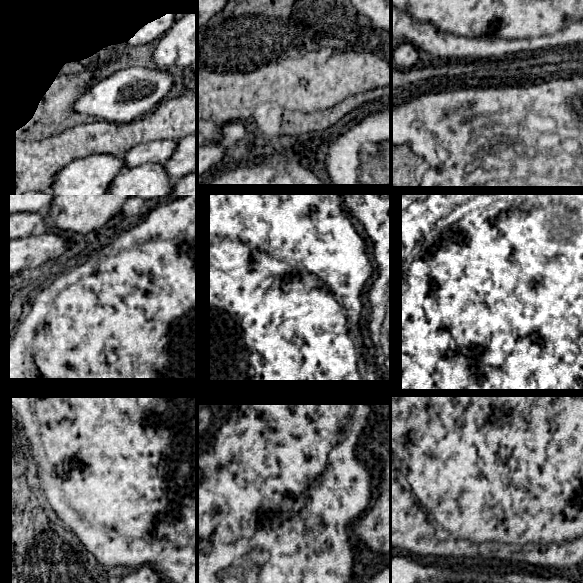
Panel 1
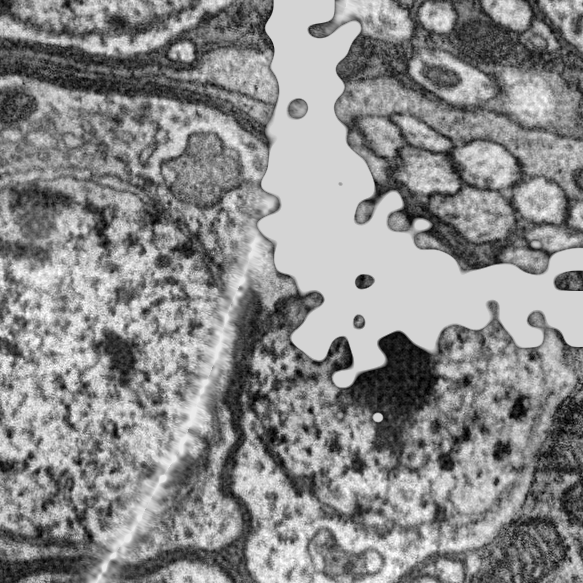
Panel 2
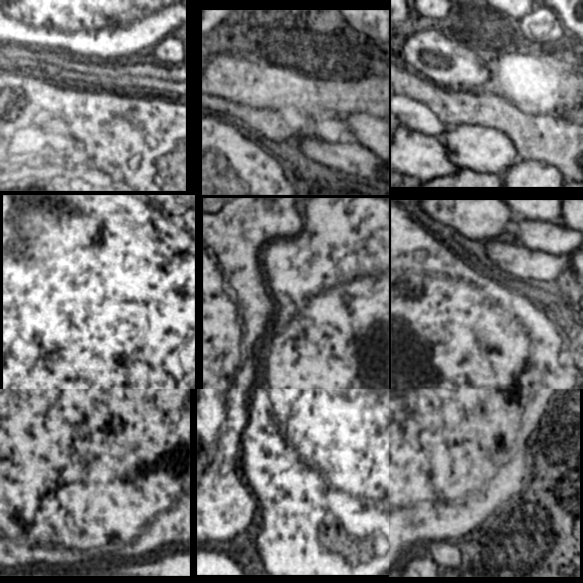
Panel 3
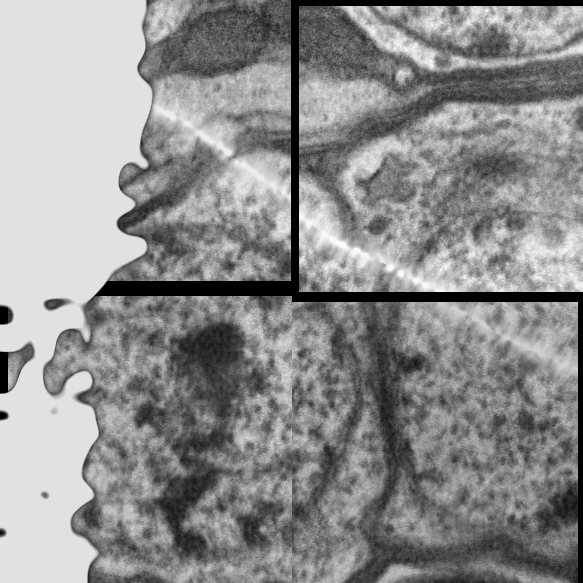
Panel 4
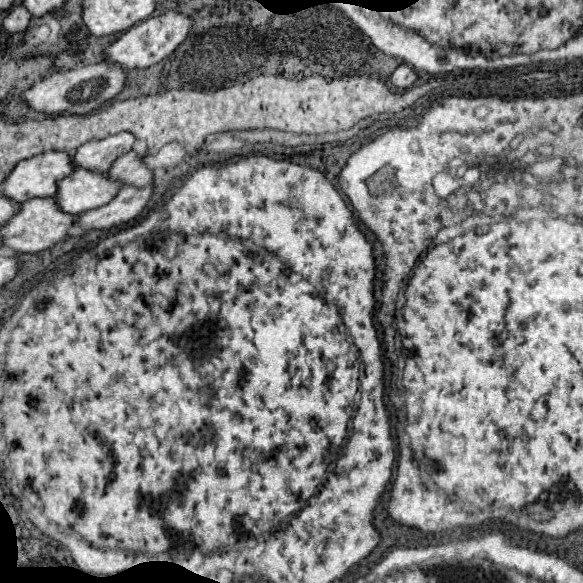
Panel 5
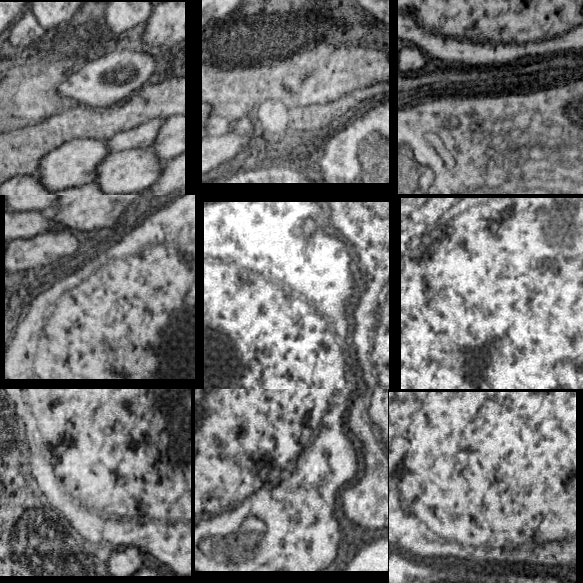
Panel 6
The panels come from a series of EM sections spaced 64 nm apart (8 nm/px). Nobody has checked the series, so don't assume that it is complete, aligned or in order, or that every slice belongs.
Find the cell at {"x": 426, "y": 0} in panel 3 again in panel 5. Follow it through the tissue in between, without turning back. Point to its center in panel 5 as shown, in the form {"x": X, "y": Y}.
{"x": 111, "y": 11}

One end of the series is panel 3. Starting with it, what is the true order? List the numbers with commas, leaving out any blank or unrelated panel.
3, 2, 6, 1, 4, 5

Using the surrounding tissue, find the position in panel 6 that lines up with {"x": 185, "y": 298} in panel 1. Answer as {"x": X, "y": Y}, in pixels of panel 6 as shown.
{"x": 180, "y": 300}

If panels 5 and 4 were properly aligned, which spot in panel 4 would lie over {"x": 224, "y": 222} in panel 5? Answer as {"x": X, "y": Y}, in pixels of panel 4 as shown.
{"x": 229, "y": 214}

